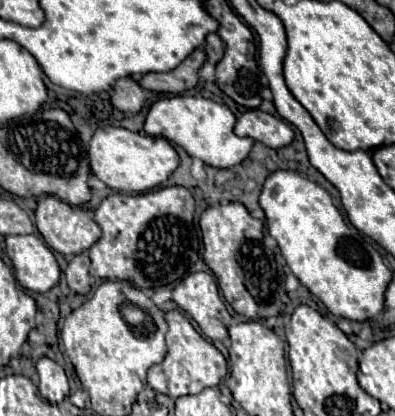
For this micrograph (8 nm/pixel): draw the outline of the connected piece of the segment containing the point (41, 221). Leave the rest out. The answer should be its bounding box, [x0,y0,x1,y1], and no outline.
[36,196,102,256]

